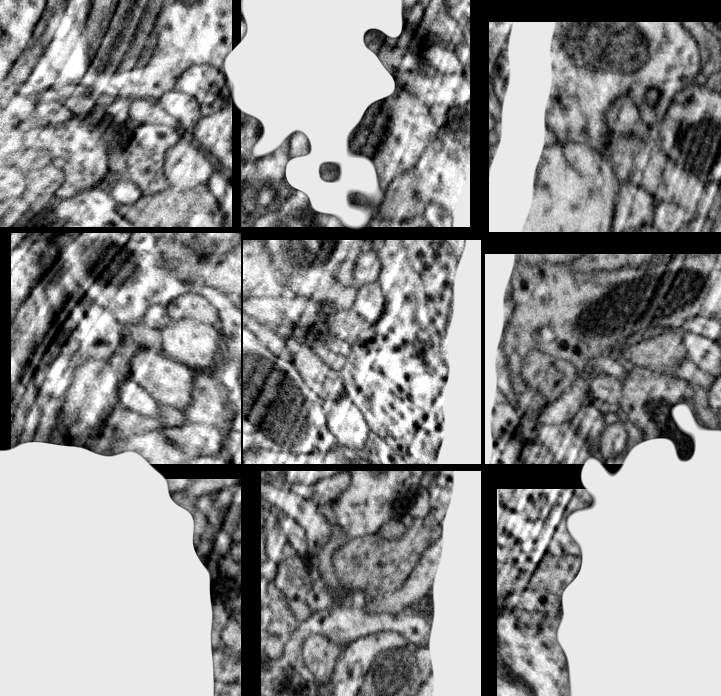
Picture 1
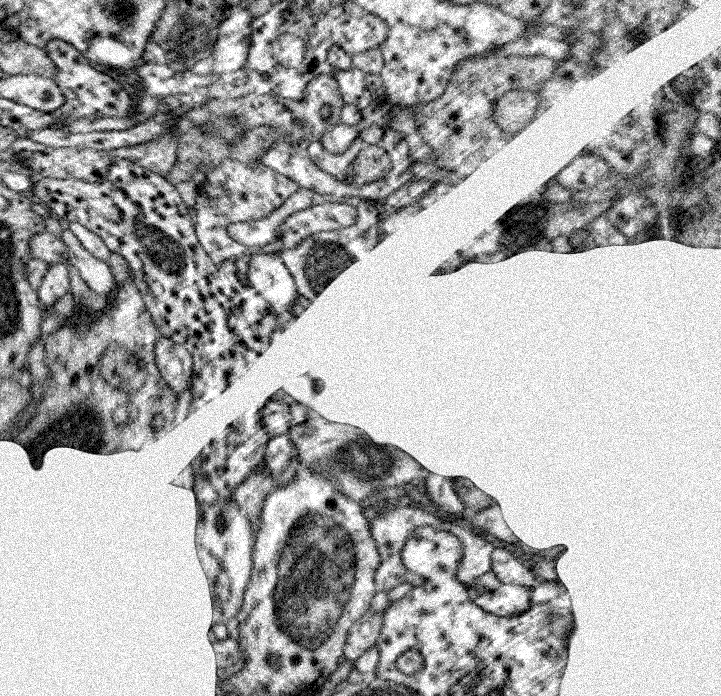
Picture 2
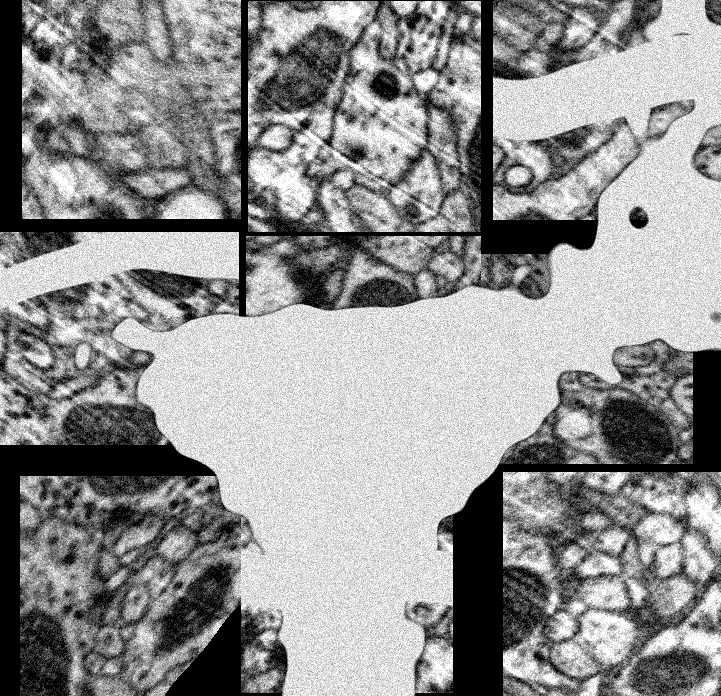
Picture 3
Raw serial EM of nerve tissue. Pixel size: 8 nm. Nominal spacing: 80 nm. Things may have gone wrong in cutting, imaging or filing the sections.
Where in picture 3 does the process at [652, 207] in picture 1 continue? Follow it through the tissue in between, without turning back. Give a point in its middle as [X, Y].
[418, 197]

